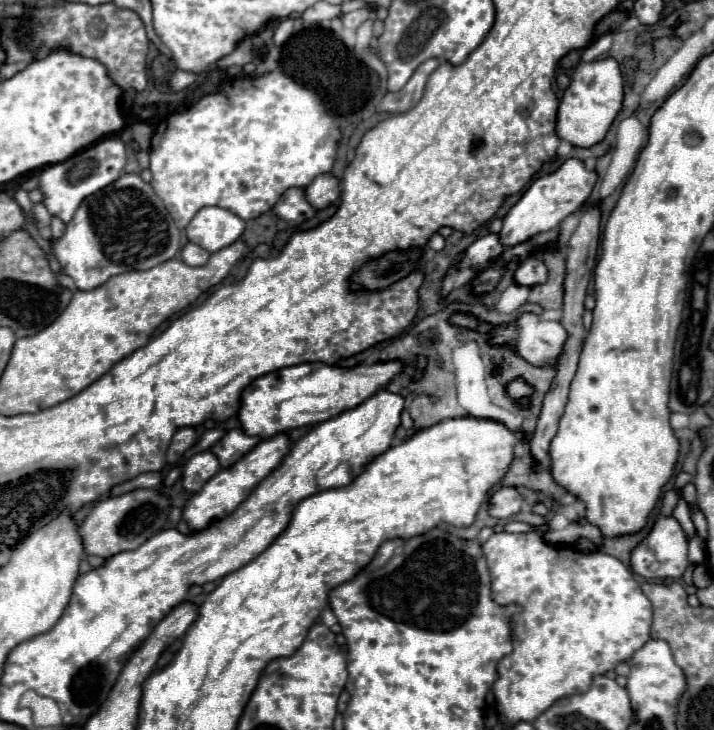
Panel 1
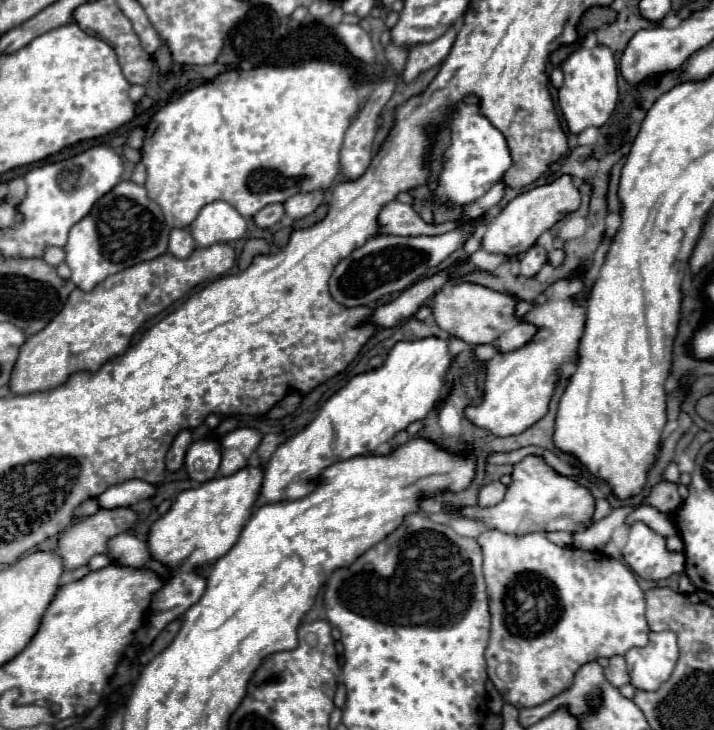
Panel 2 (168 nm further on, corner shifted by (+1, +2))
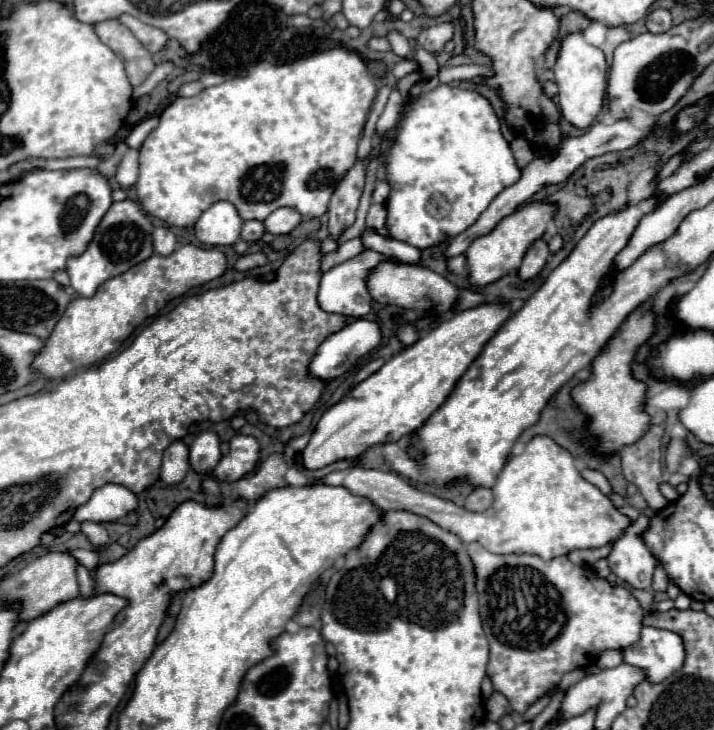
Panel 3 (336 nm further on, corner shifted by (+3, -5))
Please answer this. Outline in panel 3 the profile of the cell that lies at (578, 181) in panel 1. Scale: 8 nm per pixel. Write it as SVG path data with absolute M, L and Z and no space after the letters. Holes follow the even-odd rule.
M529 203L519 207L515 213L507 215L489 235L483 235L479 239L475 239L469 249L465 251L467 257L467 265L469 265L469 283L473 287L485 287L489 283L495 283L497 279L501 279L503 275L507 275L509 271L517 269L519 263L523 261L525 251L529 249L529 245L539 239L545 233L545 227L549 223L549 219L555 215L555 207L553 205L545 205L545 203Z

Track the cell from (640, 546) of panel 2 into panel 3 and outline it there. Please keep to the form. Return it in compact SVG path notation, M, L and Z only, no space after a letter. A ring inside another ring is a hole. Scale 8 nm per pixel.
M639 515L627 533L613 543L613 549L607 555L609 569L635 589L649 589L655 571L655 559L641 541L641 533L645 531L647 523L649 519Z

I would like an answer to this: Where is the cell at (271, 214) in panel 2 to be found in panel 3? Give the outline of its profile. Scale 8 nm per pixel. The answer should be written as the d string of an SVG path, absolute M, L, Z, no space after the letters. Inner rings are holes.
M245 221L241 229L241 239L247 243L255 243L263 237L263 233L265 233L265 227L261 221Z

